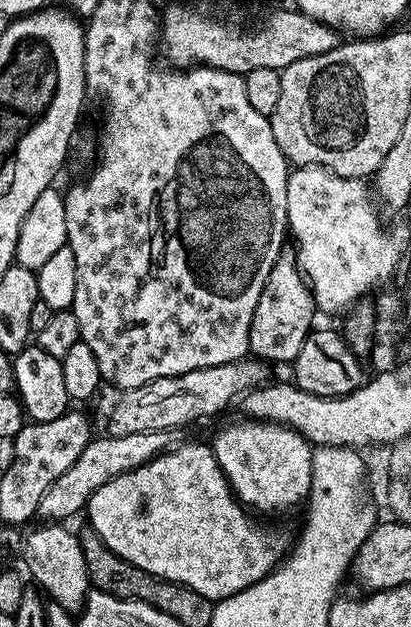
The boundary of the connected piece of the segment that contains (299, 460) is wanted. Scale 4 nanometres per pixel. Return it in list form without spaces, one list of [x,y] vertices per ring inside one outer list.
[[[241,418],[238,424],[227,425],[211,440],[211,447],[223,474],[229,479],[233,495],[246,509],[285,512],[308,497],[313,448],[294,428],[271,424],[268,420]]]

